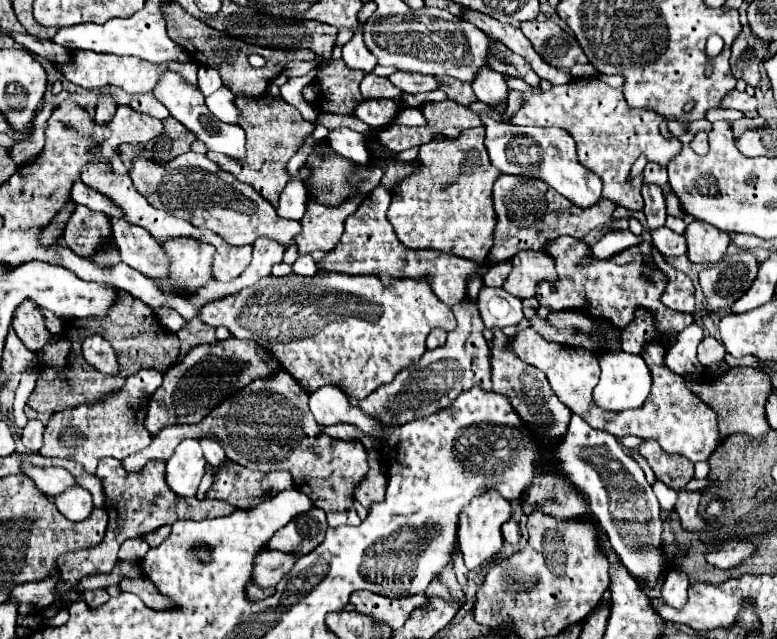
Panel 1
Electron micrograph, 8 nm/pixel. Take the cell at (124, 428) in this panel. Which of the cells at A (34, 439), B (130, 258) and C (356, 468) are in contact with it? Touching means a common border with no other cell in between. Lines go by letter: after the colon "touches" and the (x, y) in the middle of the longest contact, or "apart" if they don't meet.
A: touches (43, 439)
B: apart
C: touches (141, 450)

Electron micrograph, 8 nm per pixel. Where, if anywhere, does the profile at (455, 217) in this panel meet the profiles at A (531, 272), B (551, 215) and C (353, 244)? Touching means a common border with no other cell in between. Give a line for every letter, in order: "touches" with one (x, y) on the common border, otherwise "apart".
A: apart
B: touches (495, 215)
C: touches (423, 248)

